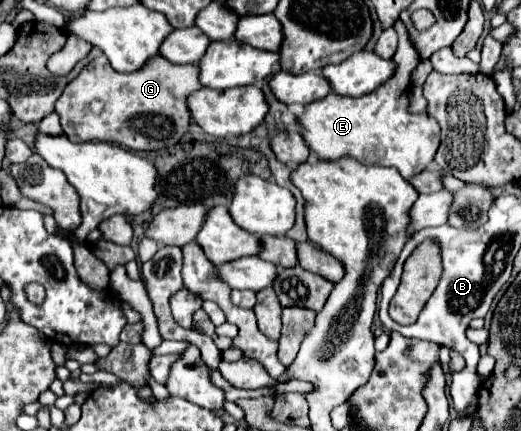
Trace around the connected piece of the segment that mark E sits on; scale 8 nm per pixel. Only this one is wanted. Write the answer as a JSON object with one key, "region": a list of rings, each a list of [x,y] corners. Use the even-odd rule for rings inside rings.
{"region":[[[402,20],[394,24],[394,30],[398,32],[398,50],[392,58],[396,72],[386,84],[360,98],[338,96],[330,92],[326,98],[308,104],[306,112],[298,116],[298,124],[302,126],[304,142],[320,160],[338,160],[342,156],[352,156],[366,166],[394,166],[402,174],[402,178],[410,180],[434,158],[440,144],[440,134],[438,122],[434,122],[434,118],[430,118],[428,114],[414,116],[408,112],[408,96],[404,90],[410,90],[412,72],[418,66],[420,58],[408,40],[408,32]]]}

